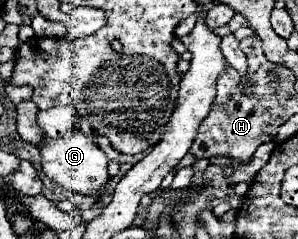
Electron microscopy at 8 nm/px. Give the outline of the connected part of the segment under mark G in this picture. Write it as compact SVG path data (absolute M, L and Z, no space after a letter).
M77 126L71 128L71 132L67 132L67 136L61 136L61 138L43 136L43 140L39 142L39 152L41 152L43 174L49 180L69 190L75 190L79 194L97 194L97 190L109 180L109 174L107 174L109 160L105 152L95 142L91 142Z

